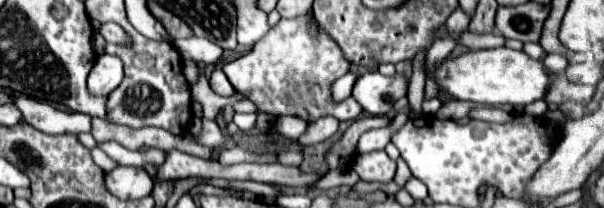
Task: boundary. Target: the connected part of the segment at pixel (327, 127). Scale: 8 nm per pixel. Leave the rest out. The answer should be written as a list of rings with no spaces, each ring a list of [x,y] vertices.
[[[334,117],[318,119],[318,121],[308,129],[308,133],[304,133],[304,135],[300,137],[300,141],[302,141],[304,145],[312,145],[312,143],[326,141],[326,139],[330,139],[330,137],[338,131],[338,125],[340,125],[340,121],[334,119]]]

